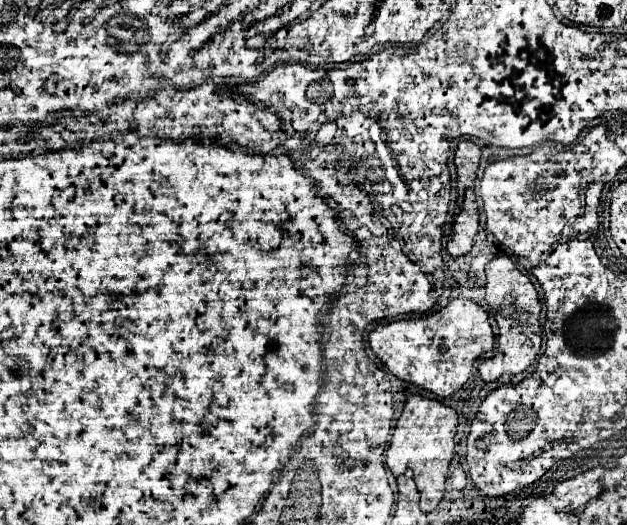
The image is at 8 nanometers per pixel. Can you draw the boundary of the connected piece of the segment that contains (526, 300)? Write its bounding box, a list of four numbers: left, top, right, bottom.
[479,255,541,383]

